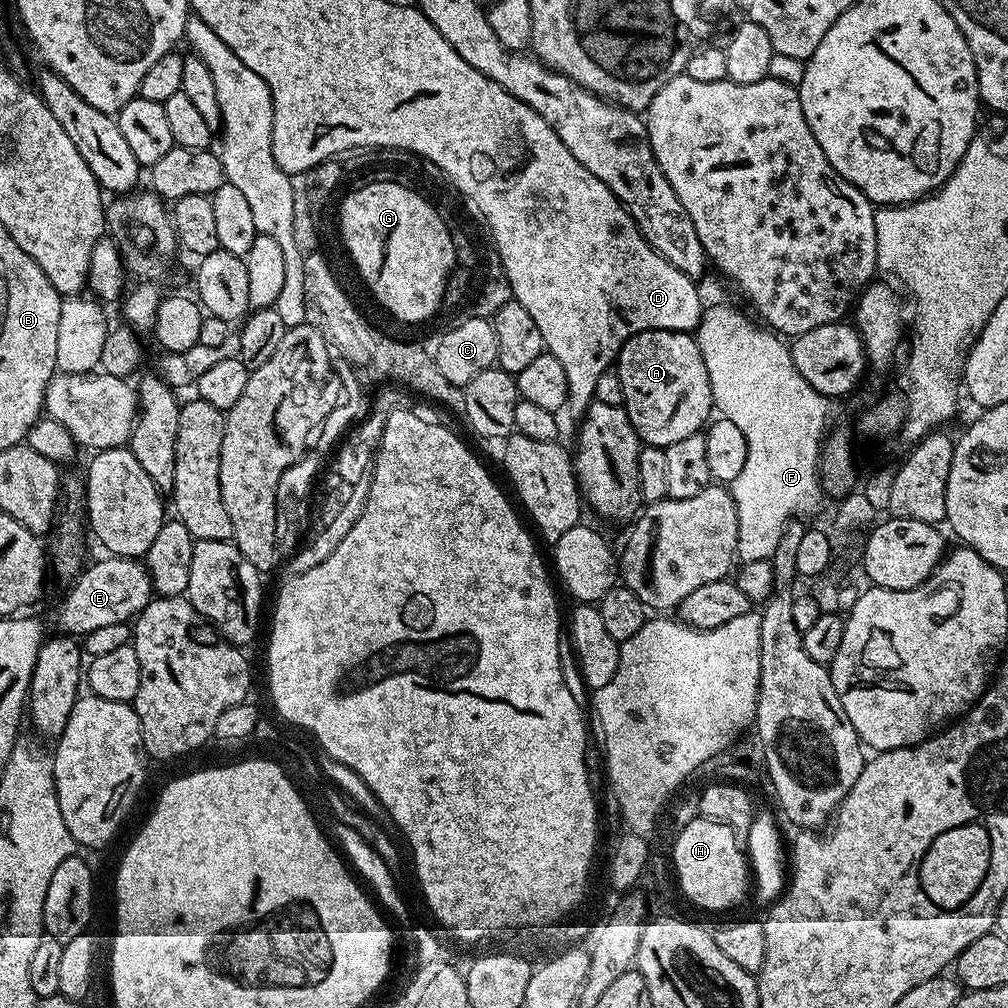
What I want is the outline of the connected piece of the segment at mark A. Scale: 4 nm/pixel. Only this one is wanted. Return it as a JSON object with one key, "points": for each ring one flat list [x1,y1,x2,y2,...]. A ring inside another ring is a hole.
{"points":[[651,328,634,334,620,347,618,371,622,378,624,395,622,407,627,412,636,435,645,445,669,448,674,442,682,442,682,438,690,438,690,434,701,431,709,423,714,412,712,387,706,374,706,362,696,344,695,335,671,332,665,328]]}

